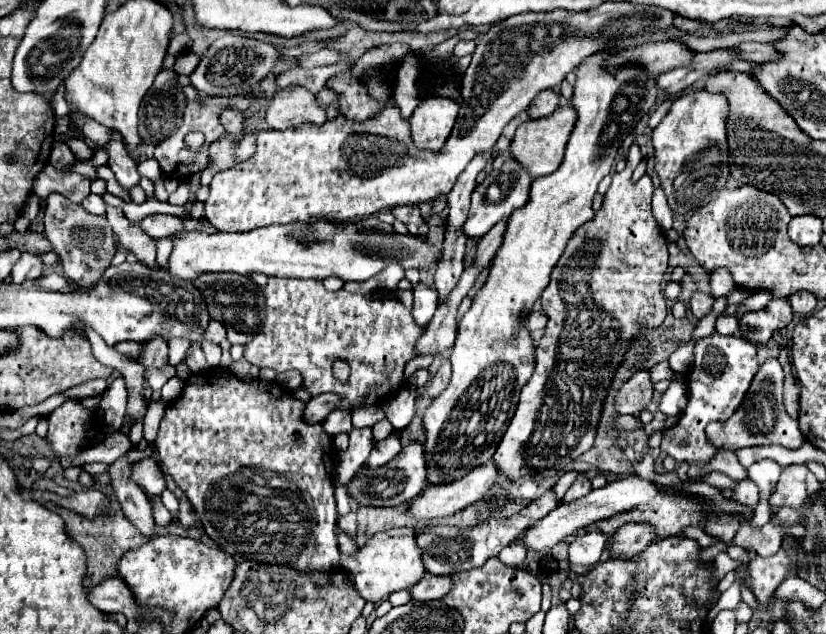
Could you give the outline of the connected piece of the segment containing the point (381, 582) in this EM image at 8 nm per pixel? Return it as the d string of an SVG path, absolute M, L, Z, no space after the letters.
M394 528L376 534L368 540L366 546L358 548L356 556L344 558L342 568L354 574L354 588L364 600L382 602L392 592L402 588L412 588L426 576L426 566L422 562L422 550L416 544L416 530L414 528Z

